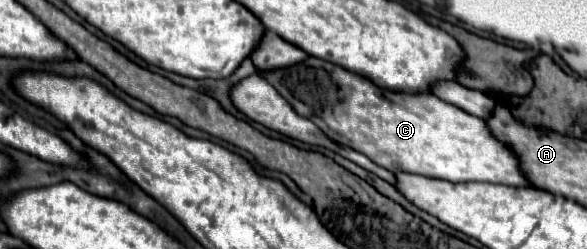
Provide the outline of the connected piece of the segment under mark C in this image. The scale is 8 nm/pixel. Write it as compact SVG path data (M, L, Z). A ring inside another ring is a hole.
M309 56L303 64L283 68L277 72L259 72L275 90L301 114L313 120L331 140L351 146L375 164L395 172L421 174L427 178L449 180L449 182L493 182L507 186L533 186L521 170L519 156L501 140L497 140L485 126L485 120L469 116L465 110L439 100L433 94L397 94L377 88L371 80L357 76L345 68L337 68L325 60Z

